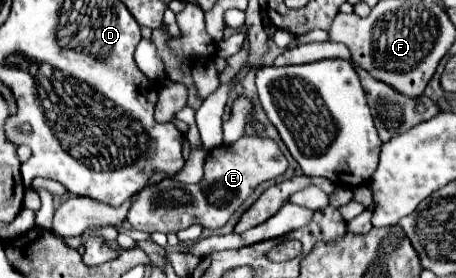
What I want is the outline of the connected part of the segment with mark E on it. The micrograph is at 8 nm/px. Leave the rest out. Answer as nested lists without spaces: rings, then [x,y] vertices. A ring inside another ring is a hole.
[[[244,135],[240,141],[232,145],[220,145],[208,153],[204,179],[200,183],[186,185],[180,181],[166,179],[138,191],[134,203],[128,209],[126,221],[134,229],[146,233],[154,233],[154,231],[178,233],[180,229],[186,229],[194,221],[202,223],[202,227],[218,229],[244,203],[244,199],[254,191],[258,183],[282,175],[286,167],[288,161],[272,139],[260,135]]]

